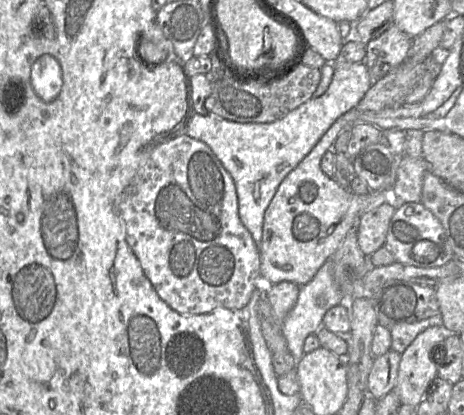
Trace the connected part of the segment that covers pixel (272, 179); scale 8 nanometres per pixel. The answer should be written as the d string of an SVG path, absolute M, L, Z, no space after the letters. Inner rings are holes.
M365 62L335 68L326 92L311 98L271 123L238 123L213 113L193 113L185 134L210 147L231 175L238 198L238 214L260 252L264 214L283 179L313 149L332 124L355 108L372 86Z

